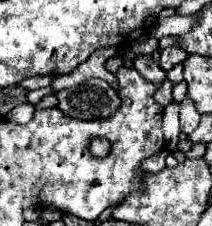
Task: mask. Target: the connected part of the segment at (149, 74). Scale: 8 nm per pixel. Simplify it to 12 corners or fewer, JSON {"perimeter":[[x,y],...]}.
{"perimeter":[[139,56],[133,66],[145,80],[161,86],[167,74],[151,56]]}

